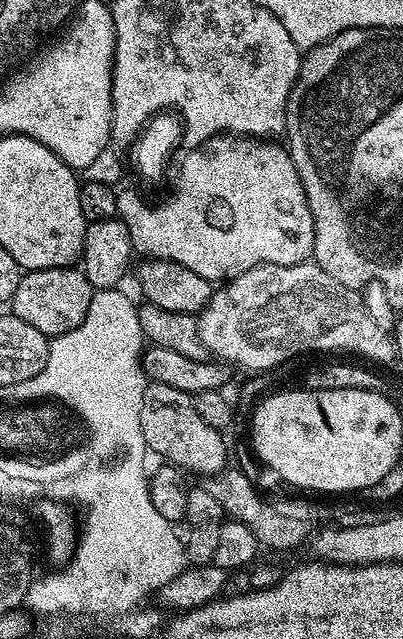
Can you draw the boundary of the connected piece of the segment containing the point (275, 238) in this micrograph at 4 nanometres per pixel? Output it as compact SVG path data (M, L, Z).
M216 134L202 146L188 149L175 178L175 191L163 206L150 206L141 195L120 189L118 217L128 226L132 247L147 258L168 258L208 280L230 280L265 262L292 266L308 261L315 249L313 206L311 210L294 160L275 142L278 141Z

